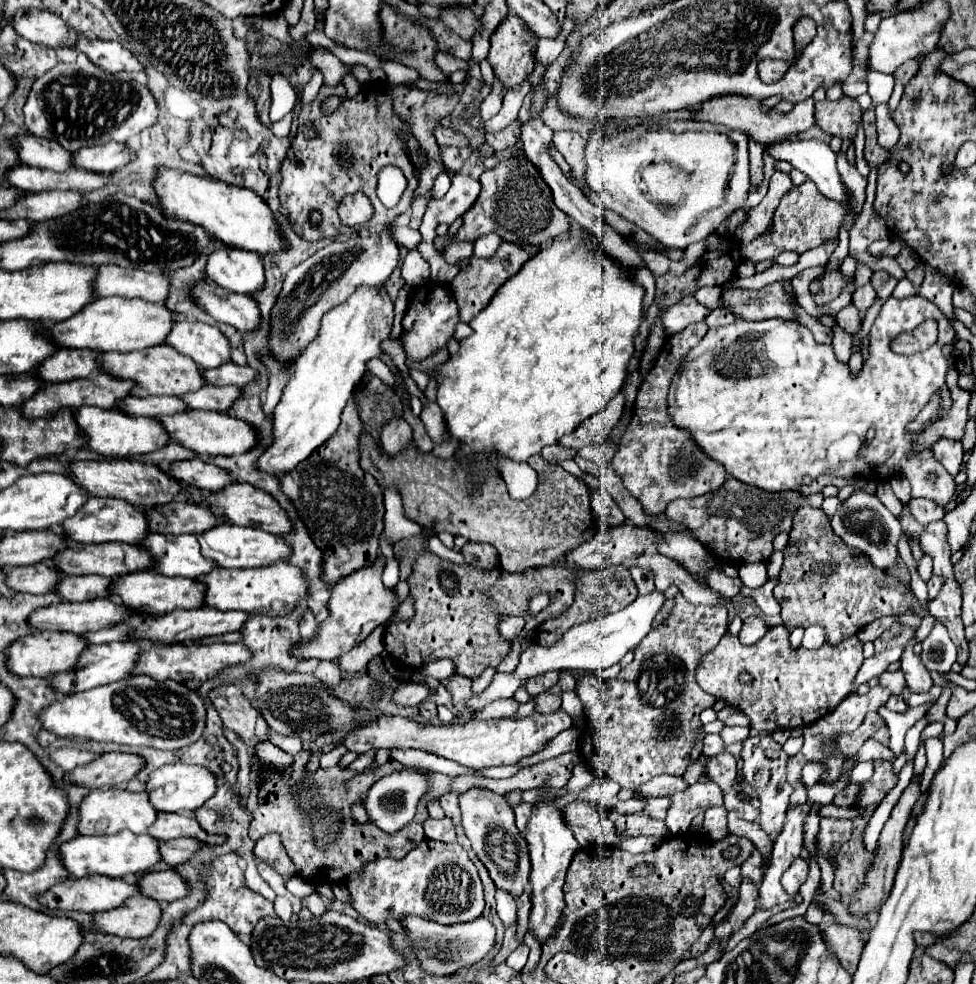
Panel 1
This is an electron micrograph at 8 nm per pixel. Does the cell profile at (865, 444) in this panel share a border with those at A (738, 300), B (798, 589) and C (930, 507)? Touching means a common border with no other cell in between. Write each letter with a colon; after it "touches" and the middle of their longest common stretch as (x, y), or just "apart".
A: touches (752, 320)
B: apart
C: touches (928, 498)

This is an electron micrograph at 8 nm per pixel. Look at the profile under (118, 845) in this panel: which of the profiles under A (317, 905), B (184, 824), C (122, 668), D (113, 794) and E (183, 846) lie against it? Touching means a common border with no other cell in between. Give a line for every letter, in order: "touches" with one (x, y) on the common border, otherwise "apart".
A: apart
B: touches (153, 836)
C: apart
D: touches (113, 834)
E: touches (159, 851)

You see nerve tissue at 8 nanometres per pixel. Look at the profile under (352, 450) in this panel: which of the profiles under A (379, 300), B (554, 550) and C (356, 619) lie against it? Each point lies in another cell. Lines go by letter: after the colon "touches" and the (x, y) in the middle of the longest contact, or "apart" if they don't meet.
A: touches (322, 444)
B: touches (362, 468)
C: touches (356, 570)

